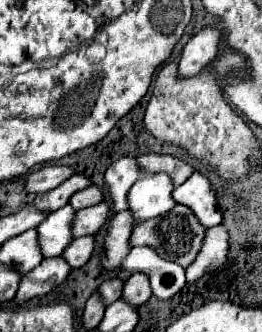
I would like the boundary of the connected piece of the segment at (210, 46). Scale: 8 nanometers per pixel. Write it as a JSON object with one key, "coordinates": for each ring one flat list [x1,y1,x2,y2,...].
{"coordinates":[[203,29,197,35,193,35,185,45,177,65,179,79,195,77,209,61,213,61,217,55,219,41,221,41,221,31,217,29]]}

